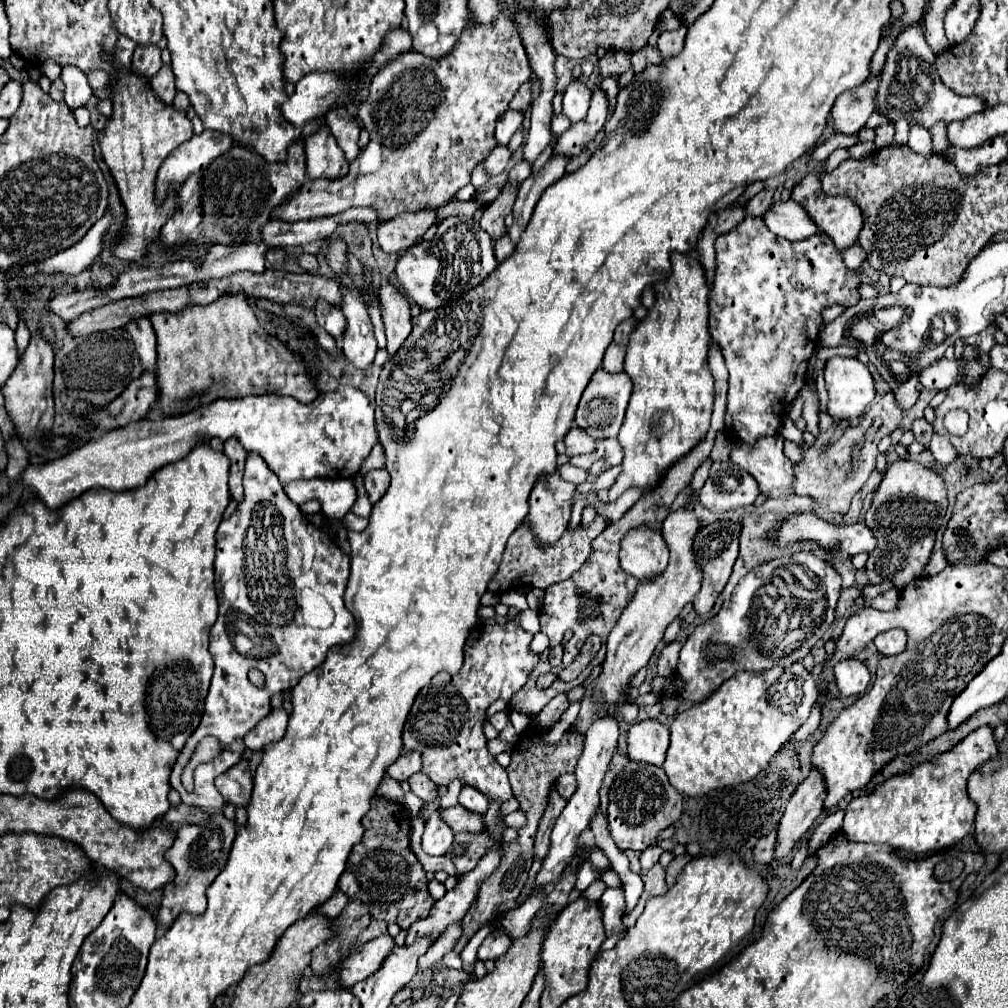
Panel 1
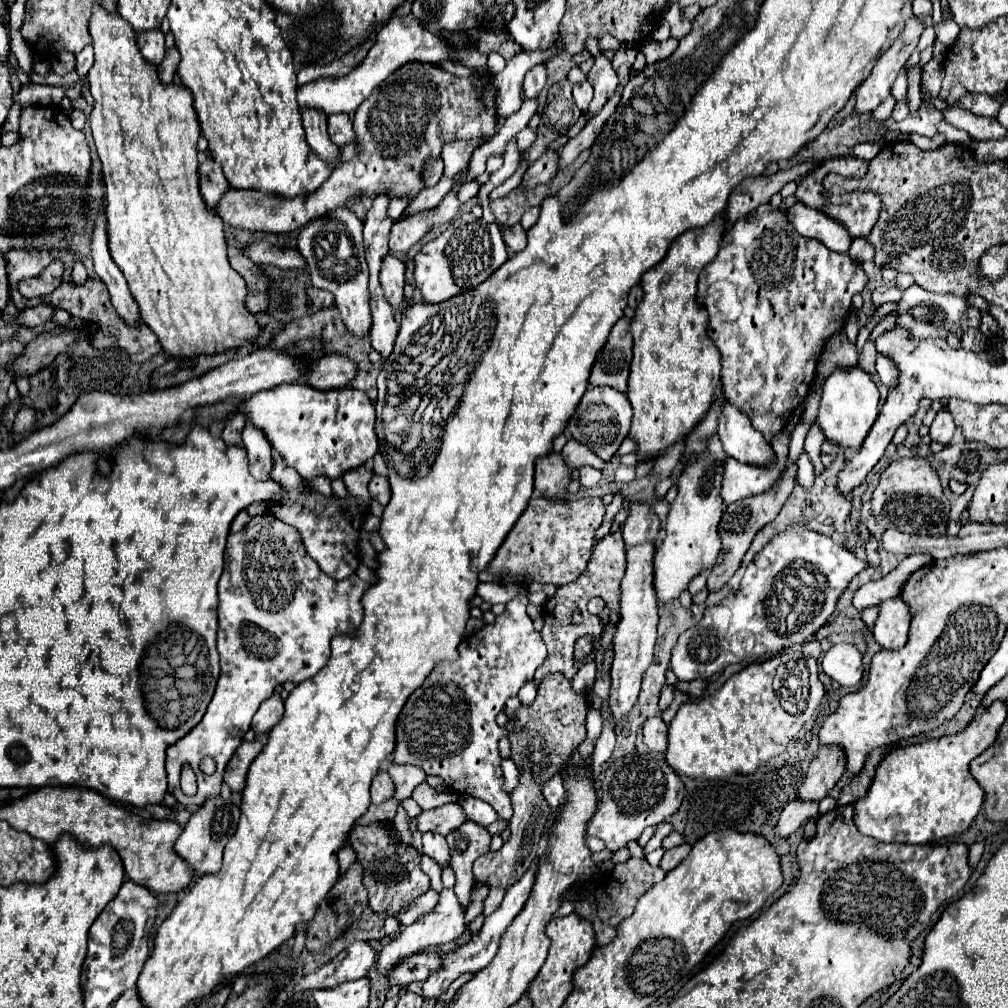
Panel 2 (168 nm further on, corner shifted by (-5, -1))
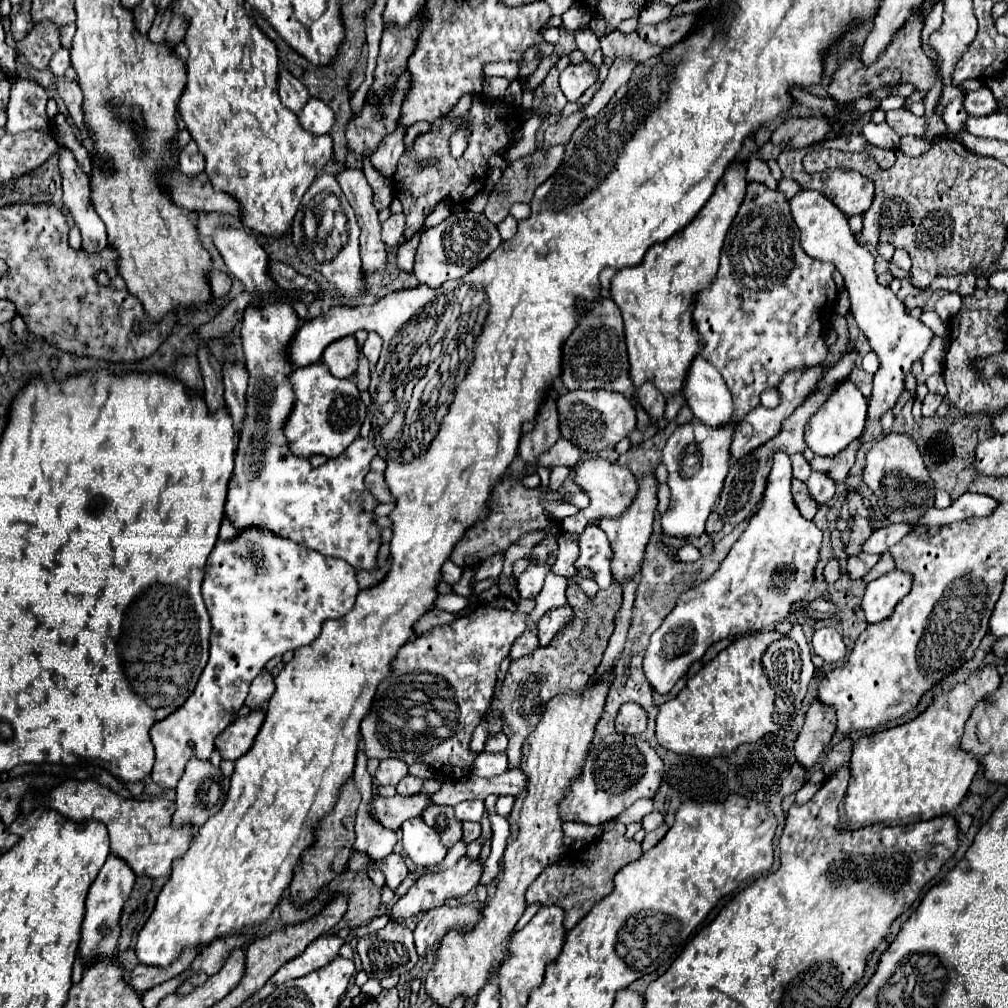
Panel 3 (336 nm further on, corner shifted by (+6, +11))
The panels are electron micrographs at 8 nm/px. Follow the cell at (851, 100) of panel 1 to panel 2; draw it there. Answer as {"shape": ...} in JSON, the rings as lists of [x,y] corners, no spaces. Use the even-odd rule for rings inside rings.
{"shape":[[[910,18],[906,20],[906,28],[902,30],[902,34],[894,40],[894,44],[878,58],[876,66],[872,68],[870,76],[860,84],[858,92],[856,92],[856,112],[860,114],[868,114],[872,112],[882,100],[886,100],[890,96],[890,88],[892,82],[896,80],[900,68],[906,64],[906,60],[910,58],[910,54],[914,52],[922,32],[924,32],[924,24],[920,18]]]}

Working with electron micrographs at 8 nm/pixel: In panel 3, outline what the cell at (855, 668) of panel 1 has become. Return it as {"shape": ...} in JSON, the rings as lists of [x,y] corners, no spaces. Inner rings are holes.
{"shape":[[[819,628],[819,630],[815,630],[811,646],[813,646],[813,652],[817,656],[821,656],[827,664],[835,664],[835,662],[843,660],[845,654],[847,654],[845,642],[843,642],[841,634],[835,628]]]}

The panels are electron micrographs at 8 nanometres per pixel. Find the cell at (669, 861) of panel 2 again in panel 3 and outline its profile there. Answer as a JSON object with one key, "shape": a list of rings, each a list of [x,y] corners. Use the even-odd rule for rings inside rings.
{"shape":[[[661,824],[657,830],[653,830],[653,832],[649,832],[647,836],[645,836],[645,840],[643,840],[643,844],[641,844],[641,848],[647,852],[647,850],[651,850],[653,846],[657,846],[659,842],[661,842],[661,838],[667,834],[667,830],[669,830],[669,826],[667,824]]]}

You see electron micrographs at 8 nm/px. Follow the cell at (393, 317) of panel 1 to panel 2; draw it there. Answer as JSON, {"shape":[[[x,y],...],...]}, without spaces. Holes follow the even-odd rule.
{"shape":[[[386,254],[386,260],[382,260],[380,284],[394,310],[398,310],[404,298],[404,270],[406,270],[404,262],[392,254]]]}

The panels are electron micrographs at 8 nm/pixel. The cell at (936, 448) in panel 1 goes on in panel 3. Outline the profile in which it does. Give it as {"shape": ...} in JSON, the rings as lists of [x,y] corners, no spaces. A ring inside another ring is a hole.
{"shape":[[[929,392],[927,398],[923,400],[923,416],[933,416],[939,408],[939,404],[943,402],[943,396],[941,394],[935,394],[935,392]]]}

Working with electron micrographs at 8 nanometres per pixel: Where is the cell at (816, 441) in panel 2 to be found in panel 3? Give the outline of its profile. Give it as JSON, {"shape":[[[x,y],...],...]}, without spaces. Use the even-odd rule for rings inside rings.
{"shape":[[[795,454],[795,456],[791,456],[791,464],[793,464],[793,476],[797,478],[797,480],[807,480],[809,478],[809,474],[811,474],[811,466],[809,466],[809,462],[805,460],[805,456],[803,454]]]}

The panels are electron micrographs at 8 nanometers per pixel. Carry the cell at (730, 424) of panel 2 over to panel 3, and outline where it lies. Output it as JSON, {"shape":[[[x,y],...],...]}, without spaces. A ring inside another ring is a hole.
{"shape":[[[697,356],[691,364],[683,396],[695,418],[703,424],[711,428],[725,428],[735,424],[731,392],[719,372],[715,372],[715,368],[711,368],[711,364],[707,364],[707,360],[701,356]]]}

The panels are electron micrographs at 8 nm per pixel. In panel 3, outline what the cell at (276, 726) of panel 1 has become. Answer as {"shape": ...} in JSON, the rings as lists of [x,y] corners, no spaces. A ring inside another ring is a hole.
{"shape":[[[269,672],[259,674],[249,688],[249,696],[245,700],[245,704],[249,706],[249,710],[257,710],[261,704],[265,704],[271,696],[273,696],[273,676]]]}

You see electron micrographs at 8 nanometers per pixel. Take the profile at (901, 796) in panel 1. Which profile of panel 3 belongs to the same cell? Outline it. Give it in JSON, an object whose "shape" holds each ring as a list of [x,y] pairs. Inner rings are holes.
{"shape":[[[993,664],[977,670],[967,678],[967,682],[957,684],[949,694],[941,694],[935,702],[915,720],[871,734],[855,740],[853,756],[851,756],[851,778],[843,806],[843,826],[845,828],[861,828],[869,824],[911,824],[921,816],[921,820],[931,820],[935,816],[949,814],[967,794],[969,784],[977,772],[977,760],[967,756],[961,748],[961,736],[965,732],[965,724],[977,702],[989,698],[999,688],[999,672]]]}

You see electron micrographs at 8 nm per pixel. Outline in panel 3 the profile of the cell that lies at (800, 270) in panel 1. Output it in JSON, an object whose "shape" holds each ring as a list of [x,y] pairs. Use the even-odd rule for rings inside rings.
{"shape":[[[747,184],[745,200],[727,232],[721,264],[713,282],[695,296],[693,324],[705,340],[701,352],[709,364],[713,364],[729,386],[735,400],[735,420],[741,422],[753,408],[761,404],[761,392],[777,388],[783,376],[791,370],[805,370],[821,364],[827,356],[827,344],[823,340],[823,324],[827,316],[833,316],[833,300],[837,286],[833,282],[835,266],[821,262],[805,254],[799,242],[799,230],[795,228],[787,198],[769,190],[763,184]]]}

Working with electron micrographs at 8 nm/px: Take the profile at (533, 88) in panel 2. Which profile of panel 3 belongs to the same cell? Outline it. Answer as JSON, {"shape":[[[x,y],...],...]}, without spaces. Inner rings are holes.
{"shape":[[[543,40],[539,46],[527,48],[527,52],[523,54],[523,58],[519,60],[519,78],[525,78],[525,76],[533,74],[535,68],[539,66],[539,62],[541,62],[543,58],[551,56],[551,52],[553,52],[553,44],[545,42],[545,40]]]}

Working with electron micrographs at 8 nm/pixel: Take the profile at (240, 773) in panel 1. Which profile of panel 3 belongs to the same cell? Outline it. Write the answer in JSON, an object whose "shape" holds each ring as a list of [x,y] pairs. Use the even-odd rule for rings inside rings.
{"shape":[[[251,712],[247,718],[237,718],[233,724],[229,724],[215,742],[215,748],[219,750],[223,760],[237,760],[239,756],[243,756],[251,746],[253,740],[261,728],[263,722],[263,714],[259,712]]]}

